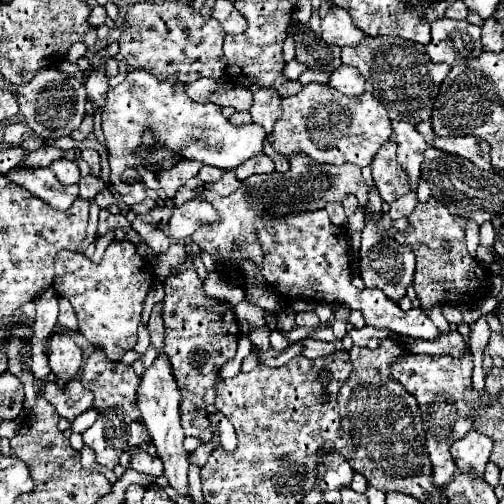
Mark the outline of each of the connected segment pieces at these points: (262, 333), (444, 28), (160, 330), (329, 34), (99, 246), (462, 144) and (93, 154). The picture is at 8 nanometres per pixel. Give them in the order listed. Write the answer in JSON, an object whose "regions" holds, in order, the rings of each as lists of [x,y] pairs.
{"regions":[[[[265,325],[264,327],[258,327],[253,329],[253,331],[249,334],[250,341],[258,346],[262,351],[267,352],[272,350],[269,336],[270,329]]],[[[438,19],[432,23],[432,41],[426,45],[426,53],[434,63],[454,67],[474,59],[480,51],[482,45],[478,25],[452,19]]],[[[156,303],[148,321],[148,331],[150,331],[150,341],[152,345],[160,351],[164,345],[164,319],[162,319],[162,303]]],[[[332,5],[322,19],[322,39],[332,45],[354,45],[364,37],[360,29],[354,27],[346,9]]],[[[109,231],[106,234],[97,237],[97,239],[95,241],[96,242],[96,250],[92,257],[92,261],[94,263],[98,263],[100,261],[105,249],[112,242],[113,239],[114,239],[114,231]]],[[[472,135],[436,137],[434,147],[440,149],[440,151],[446,151],[446,153],[452,153],[452,155],[466,157],[482,169],[488,169],[488,171],[492,169],[492,165],[490,165],[490,147],[488,147],[488,143],[484,143],[484,139],[476,139]]],[[[84,149],[84,151],[80,151],[80,157],[90,165],[94,177],[100,177],[100,155],[98,155],[98,151]]]]}

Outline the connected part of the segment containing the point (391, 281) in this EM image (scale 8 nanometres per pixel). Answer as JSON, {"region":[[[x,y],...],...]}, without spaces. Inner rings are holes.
{"region":[[[376,187],[368,189],[368,213],[366,225],[362,229],[362,247],[360,247],[360,277],[366,287],[378,287],[388,299],[398,303],[406,295],[406,287],[414,279],[414,251],[406,245],[400,245],[396,239],[382,235],[382,197]]]}

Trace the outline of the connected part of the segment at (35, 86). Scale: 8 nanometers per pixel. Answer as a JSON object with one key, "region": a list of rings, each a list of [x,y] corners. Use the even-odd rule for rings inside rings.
{"region":[[[52,67],[38,71],[28,85],[20,85],[16,95],[20,101],[22,117],[26,119],[28,127],[42,139],[58,139],[70,135],[70,131],[78,129],[86,115],[86,89],[82,81]]]}

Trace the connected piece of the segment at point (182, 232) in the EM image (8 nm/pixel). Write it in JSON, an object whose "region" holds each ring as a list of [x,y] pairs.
{"region":[[[192,199],[192,201],[184,203],[182,207],[172,209],[172,217],[168,221],[168,235],[176,241],[184,241],[200,225],[216,223],[216,219],[218,219],[218,215],[212,205],[208,205],[200,199]]]}

